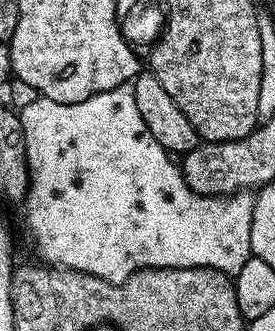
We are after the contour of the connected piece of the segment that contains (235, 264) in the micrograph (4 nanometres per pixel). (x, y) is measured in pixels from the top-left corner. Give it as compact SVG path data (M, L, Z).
M132 83L120 84L115 90L97 92L91 98L74 104L51 102L37 99L26 108L20 109L21 129L25 135L25 160L29 163L29 182L24 193L25 220L29 223L29 232L33 235L33 244L42 256L44 263L59 268L73 268L76 272L86 272L95 278L103 278L112 284L121 284L131 274L143 268L214 268L220 272L237 273L251 255L251 222L255 196L252 191L235 192L232 196L204 196L191 186L187 186L185 176L181 173L178 161L165 151L159 142L147 130L147 122L135 106Z

